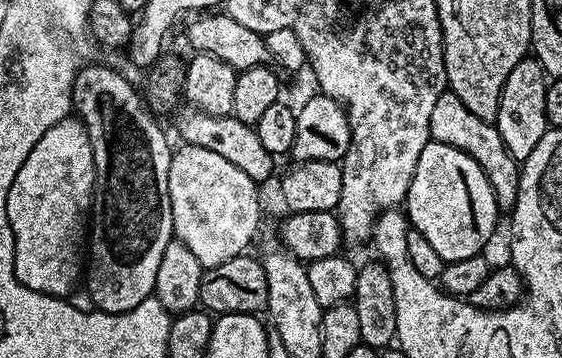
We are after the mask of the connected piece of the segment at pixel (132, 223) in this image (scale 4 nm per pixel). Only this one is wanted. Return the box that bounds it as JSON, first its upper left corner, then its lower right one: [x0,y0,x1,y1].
[72,64,175,314]

